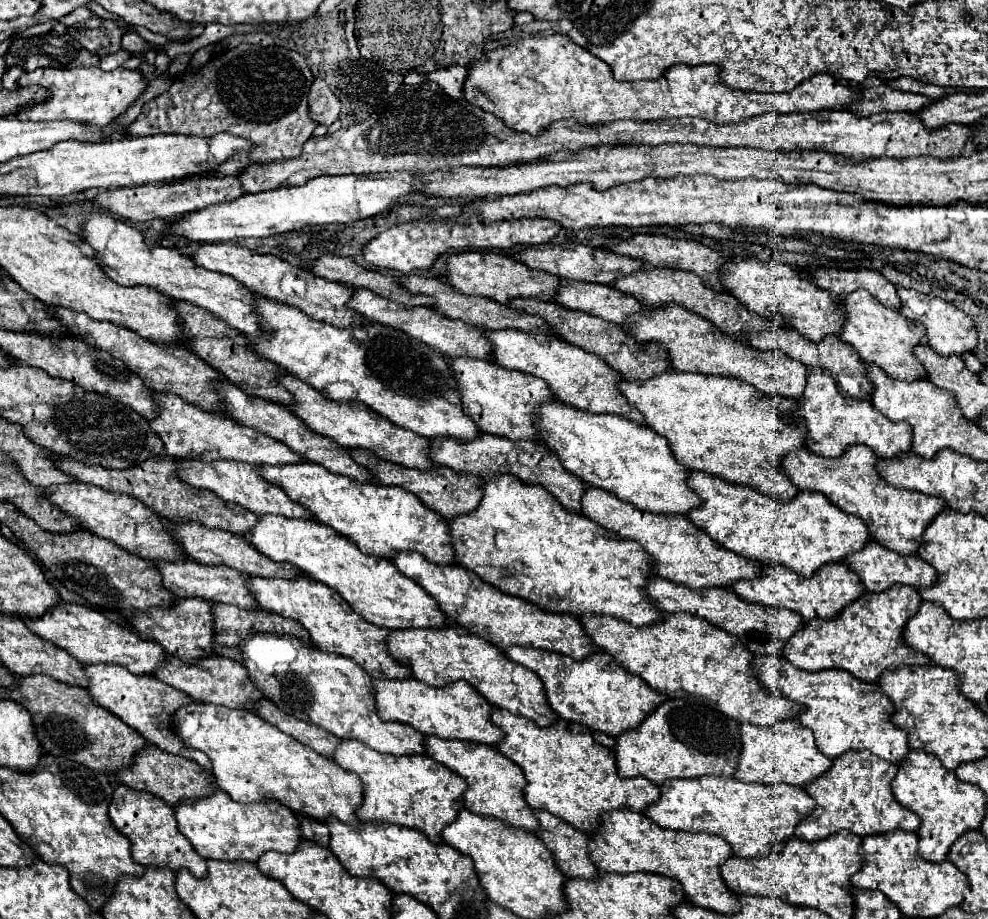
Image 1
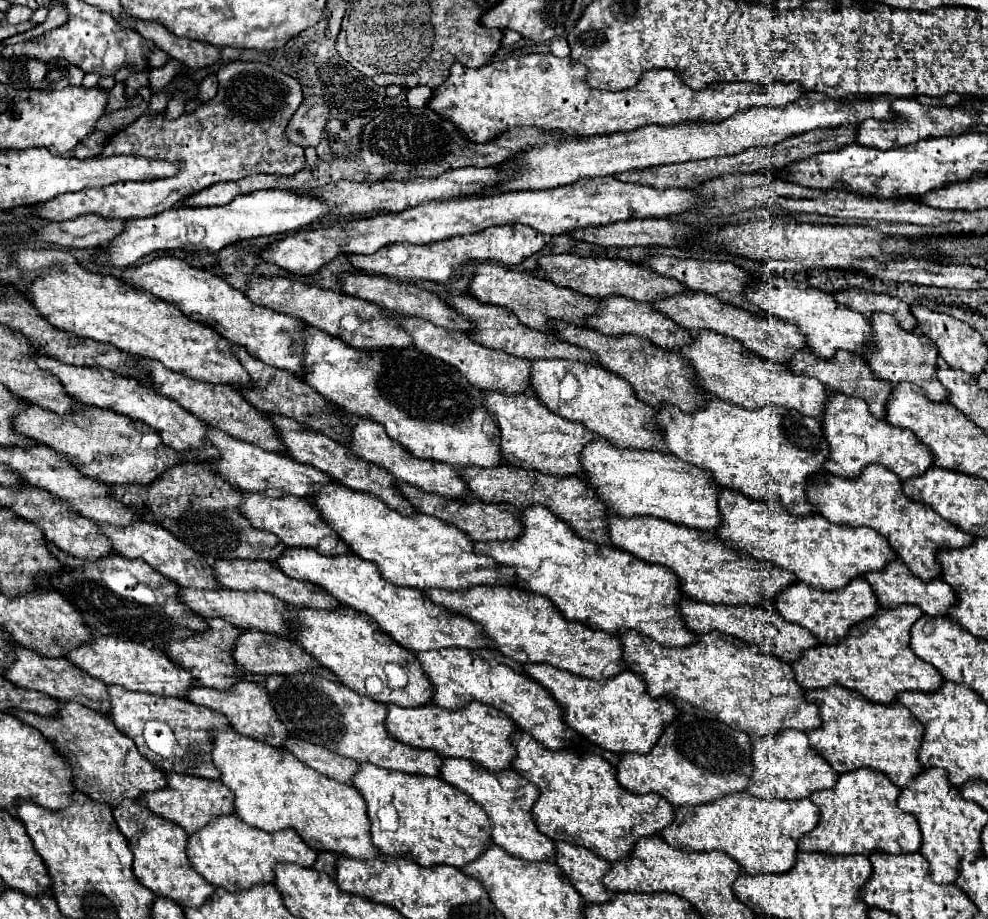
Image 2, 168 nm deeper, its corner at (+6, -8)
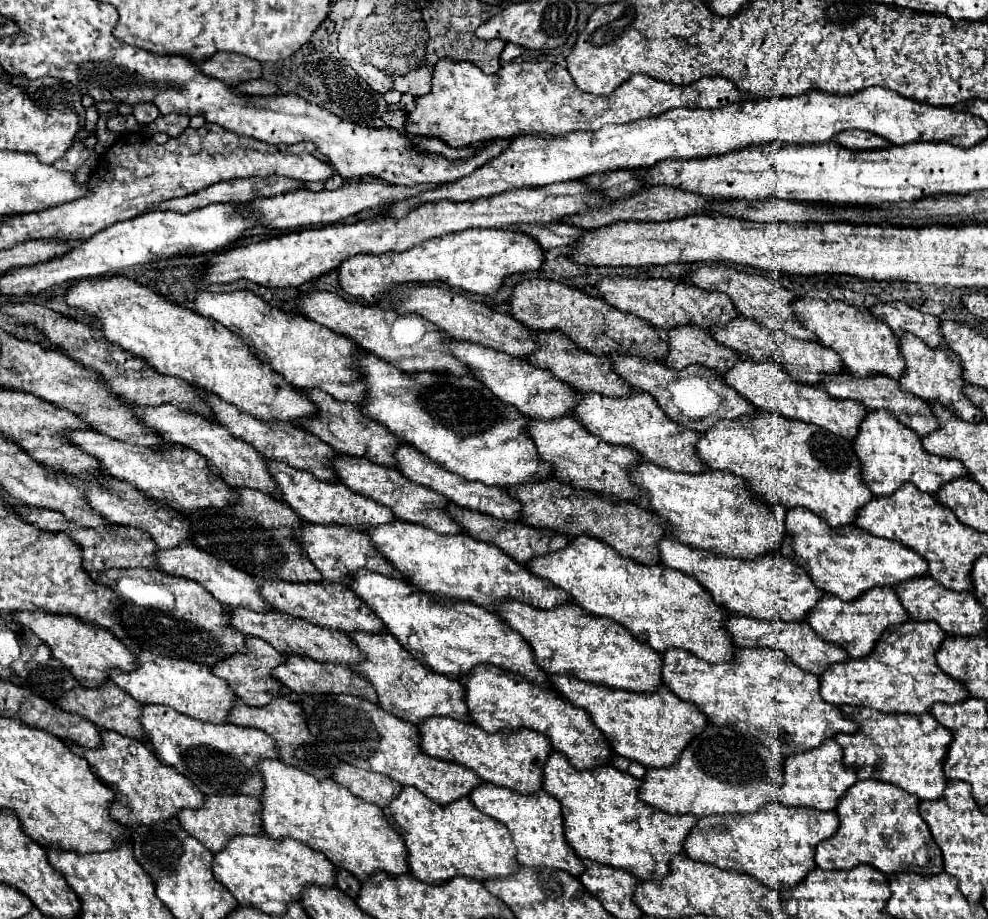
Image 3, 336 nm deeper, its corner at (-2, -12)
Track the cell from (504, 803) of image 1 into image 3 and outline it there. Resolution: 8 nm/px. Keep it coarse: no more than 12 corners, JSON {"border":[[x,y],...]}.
{"border":[[480,783],[470,801],[502,821],[522,867],[578,877],[556,797]]}

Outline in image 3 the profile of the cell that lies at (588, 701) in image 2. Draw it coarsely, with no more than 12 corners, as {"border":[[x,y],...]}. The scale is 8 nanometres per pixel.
{"border":[[548,681],[616,755],[672,765],[708,725],[664,685],[632,693]]}

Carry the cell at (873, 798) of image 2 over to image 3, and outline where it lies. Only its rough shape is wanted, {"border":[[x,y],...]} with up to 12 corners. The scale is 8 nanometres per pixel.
{"border":[[856,781],[816,867],[942,871],[918,797]]}

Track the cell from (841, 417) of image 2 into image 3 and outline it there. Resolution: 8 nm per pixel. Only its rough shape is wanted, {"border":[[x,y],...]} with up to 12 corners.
{"border":[[868,411],[852,439],[874,495],[902,483],[936,493],[966,475],[928,453],[890,411]]}

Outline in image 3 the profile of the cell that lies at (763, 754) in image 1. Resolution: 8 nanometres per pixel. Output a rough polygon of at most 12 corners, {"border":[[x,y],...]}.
{"border":[[834,739],[786,757],[784,805],[830,811],[856,781]]}

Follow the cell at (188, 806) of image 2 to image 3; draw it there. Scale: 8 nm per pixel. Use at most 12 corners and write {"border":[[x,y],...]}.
{"border":[[208,795],[176,819],[212,853],[262,833],[260,801]]}

